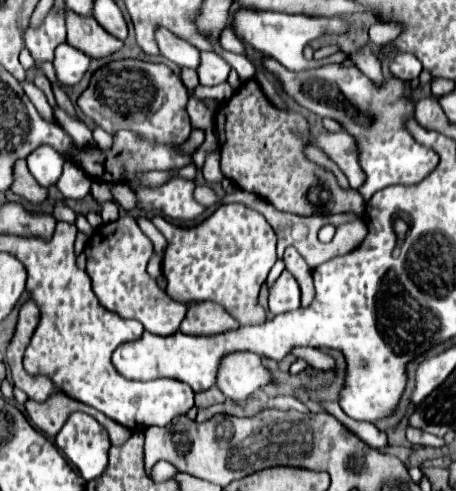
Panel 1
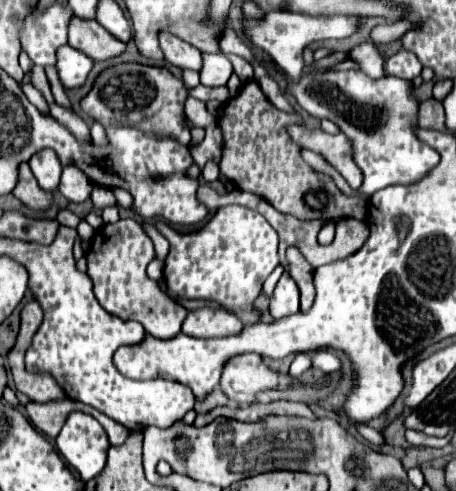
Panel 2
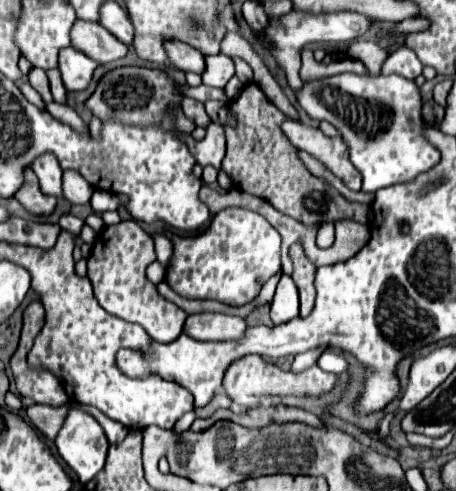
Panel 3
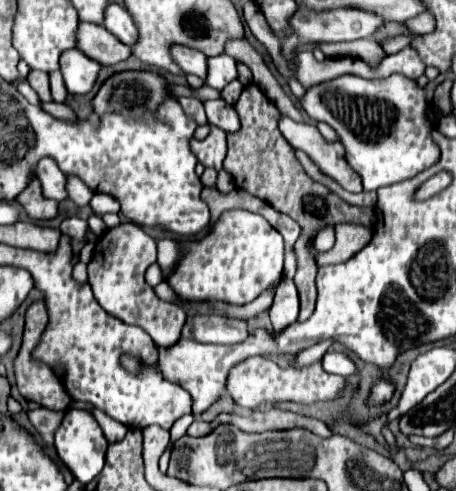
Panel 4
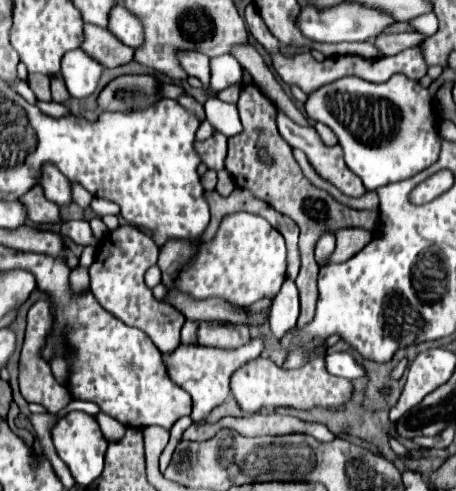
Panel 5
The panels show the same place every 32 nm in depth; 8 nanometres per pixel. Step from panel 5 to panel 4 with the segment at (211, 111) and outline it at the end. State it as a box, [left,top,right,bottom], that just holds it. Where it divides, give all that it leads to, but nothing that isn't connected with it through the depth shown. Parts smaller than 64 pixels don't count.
[204,100,240,132]

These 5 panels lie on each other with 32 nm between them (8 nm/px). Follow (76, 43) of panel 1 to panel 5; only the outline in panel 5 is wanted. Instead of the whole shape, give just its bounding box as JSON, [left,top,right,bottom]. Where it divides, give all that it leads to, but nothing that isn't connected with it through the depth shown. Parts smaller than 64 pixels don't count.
[80,24,134,68]

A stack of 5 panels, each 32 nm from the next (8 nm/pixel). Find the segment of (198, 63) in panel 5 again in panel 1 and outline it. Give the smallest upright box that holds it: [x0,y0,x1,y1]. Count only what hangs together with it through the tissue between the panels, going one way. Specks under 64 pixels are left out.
[156,26,200,68]

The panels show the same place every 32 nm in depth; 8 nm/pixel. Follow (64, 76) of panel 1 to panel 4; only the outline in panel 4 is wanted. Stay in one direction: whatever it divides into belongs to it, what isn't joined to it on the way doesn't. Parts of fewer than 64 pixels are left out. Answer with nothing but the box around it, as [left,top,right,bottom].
[60,48,100,94]

